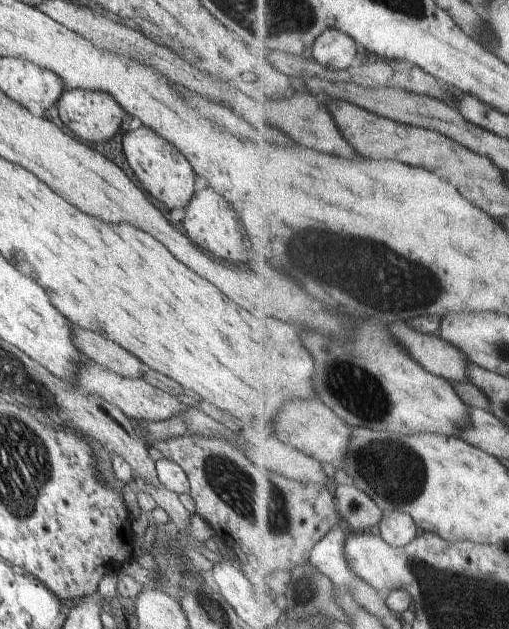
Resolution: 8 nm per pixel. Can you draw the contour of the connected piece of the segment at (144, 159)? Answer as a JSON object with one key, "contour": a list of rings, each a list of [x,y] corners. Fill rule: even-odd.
{"contour":[[[142,125],[126,133],[122,149],[126,161],[140,184],[144,186],[144,190],[154,196],[158,202],[162,202],[170,211],[175,208],[185,208],[190,203],[195,194],[198,174],[192,170],[186,156],[176,146],[172,146],[166,138],[156,136],[152,130]]]}

